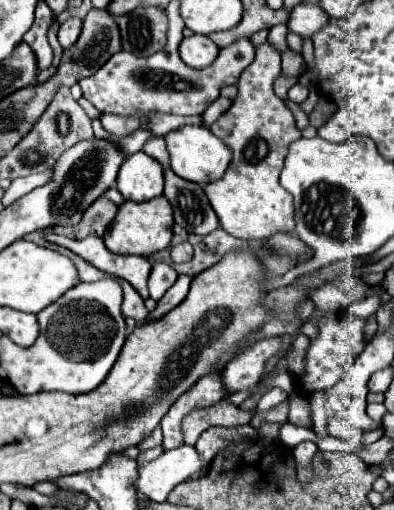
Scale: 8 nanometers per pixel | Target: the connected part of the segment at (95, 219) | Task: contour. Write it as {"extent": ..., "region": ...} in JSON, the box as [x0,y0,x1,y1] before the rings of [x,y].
{"extent":[52,197,118,239],"region":[[[98,197],[84,213],[80,225],[74,227],[54,227],[52,231],[58,235],[66,235],[72,239],[84,239],[88,235],[98,235],[102,237],[106,227],[110,227],[112,219],[118,213],[118,205],[114,205],[108,197]]]}

